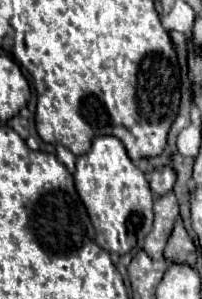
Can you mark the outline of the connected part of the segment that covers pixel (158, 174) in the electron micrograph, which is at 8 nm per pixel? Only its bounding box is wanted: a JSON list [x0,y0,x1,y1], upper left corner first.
[149,166,175,196]

